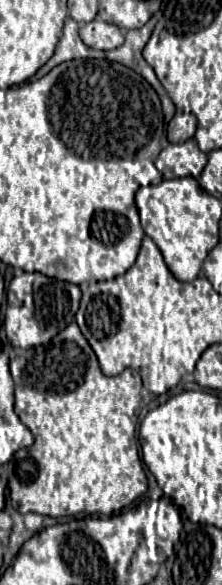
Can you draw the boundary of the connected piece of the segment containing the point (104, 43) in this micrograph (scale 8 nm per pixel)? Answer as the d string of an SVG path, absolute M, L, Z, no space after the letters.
M99 19L83 23L79 27L79 35L81 35L83 43L93 49L109 51L109 49L117 49L119 45L123 45L121 29L117 29L117 25L109 25Z

